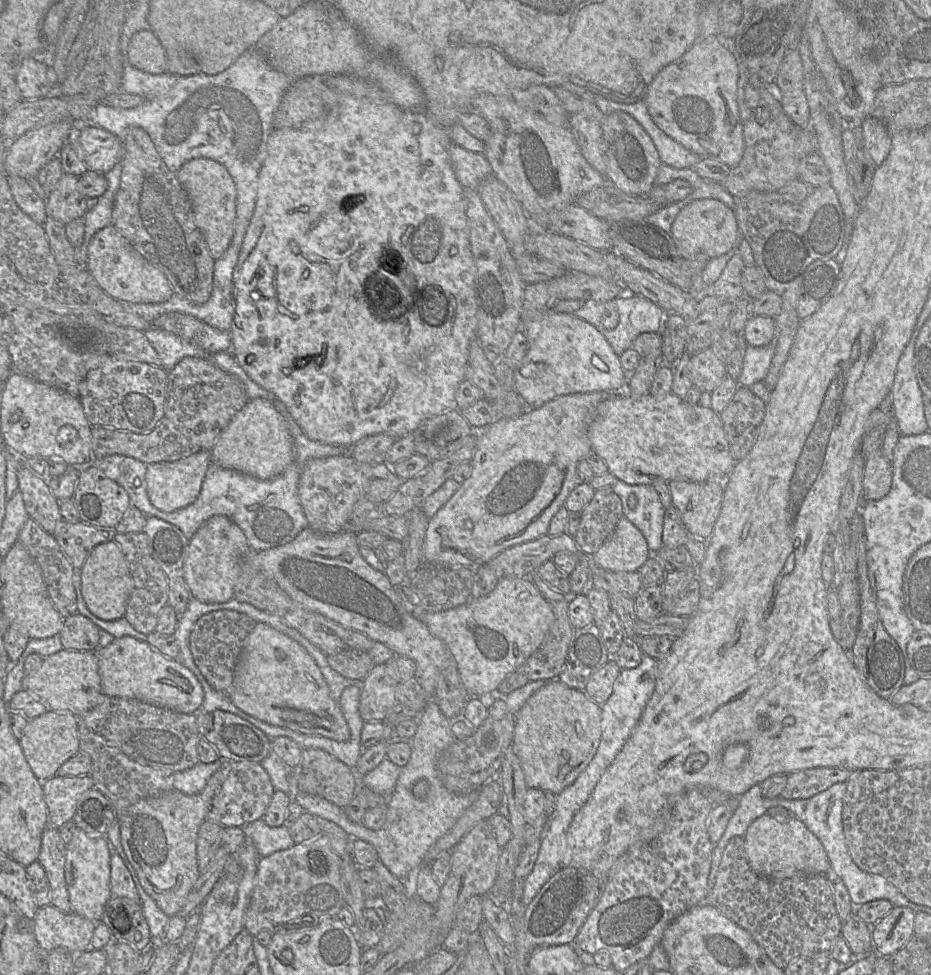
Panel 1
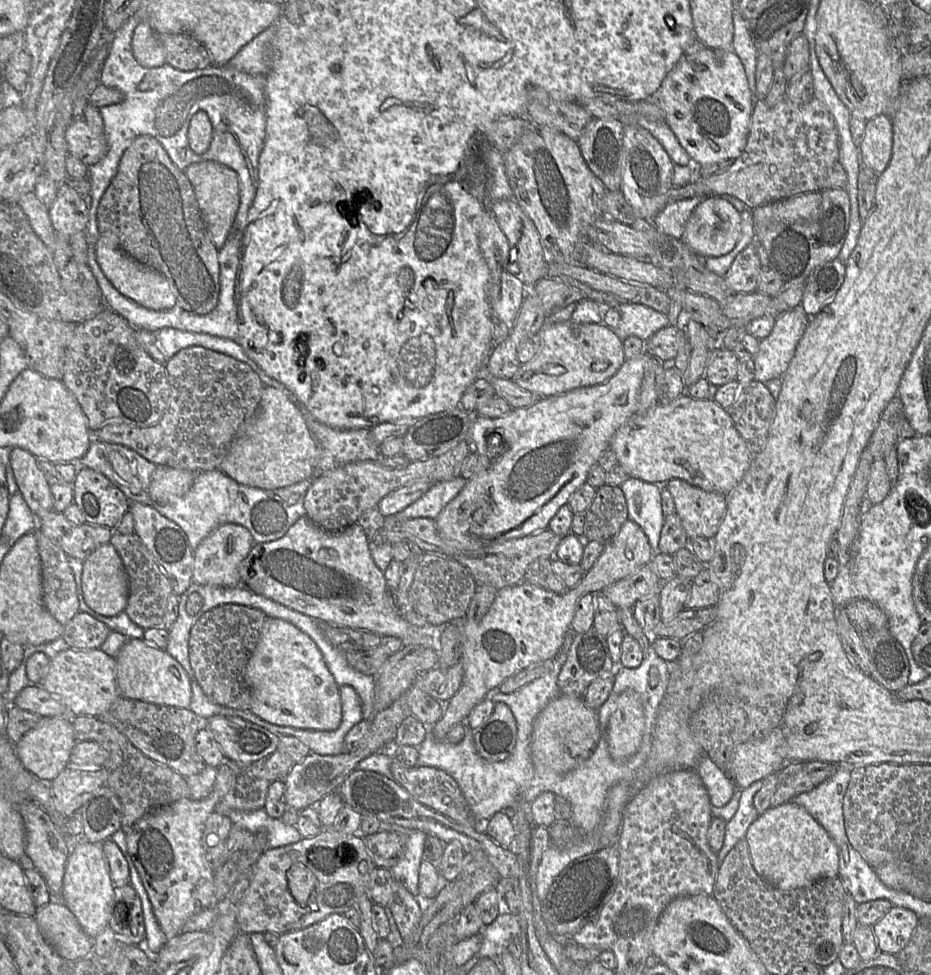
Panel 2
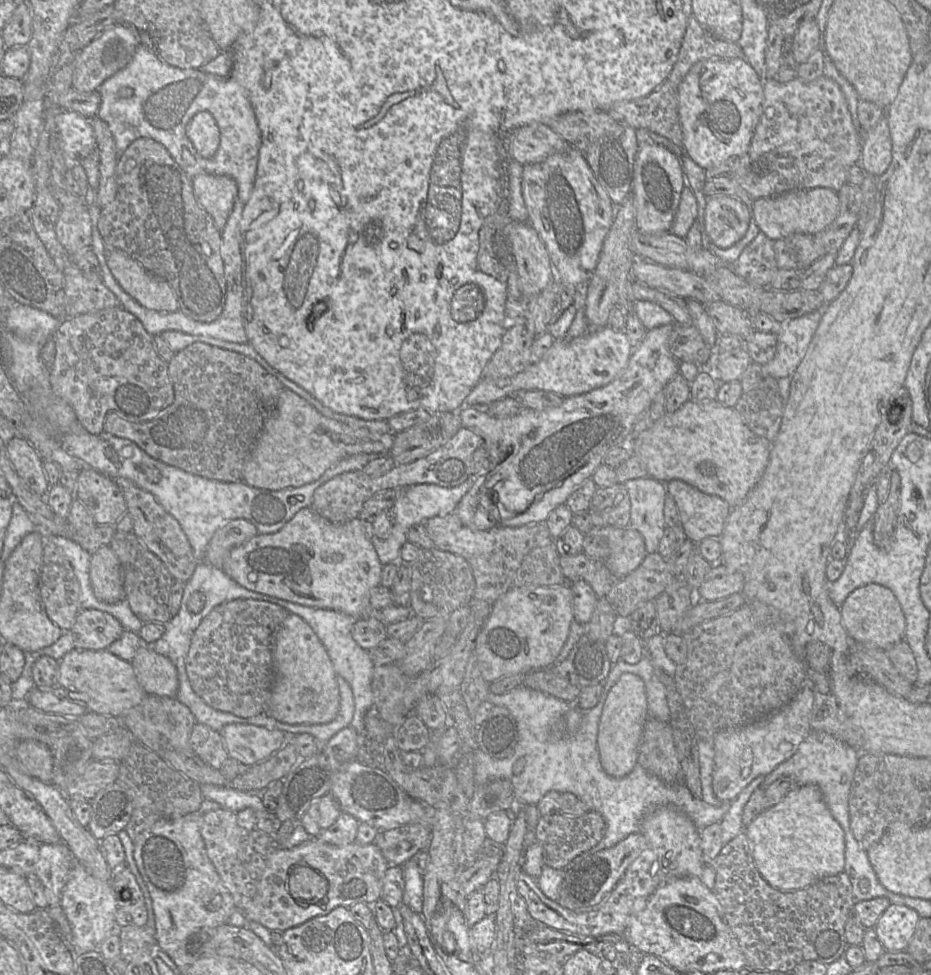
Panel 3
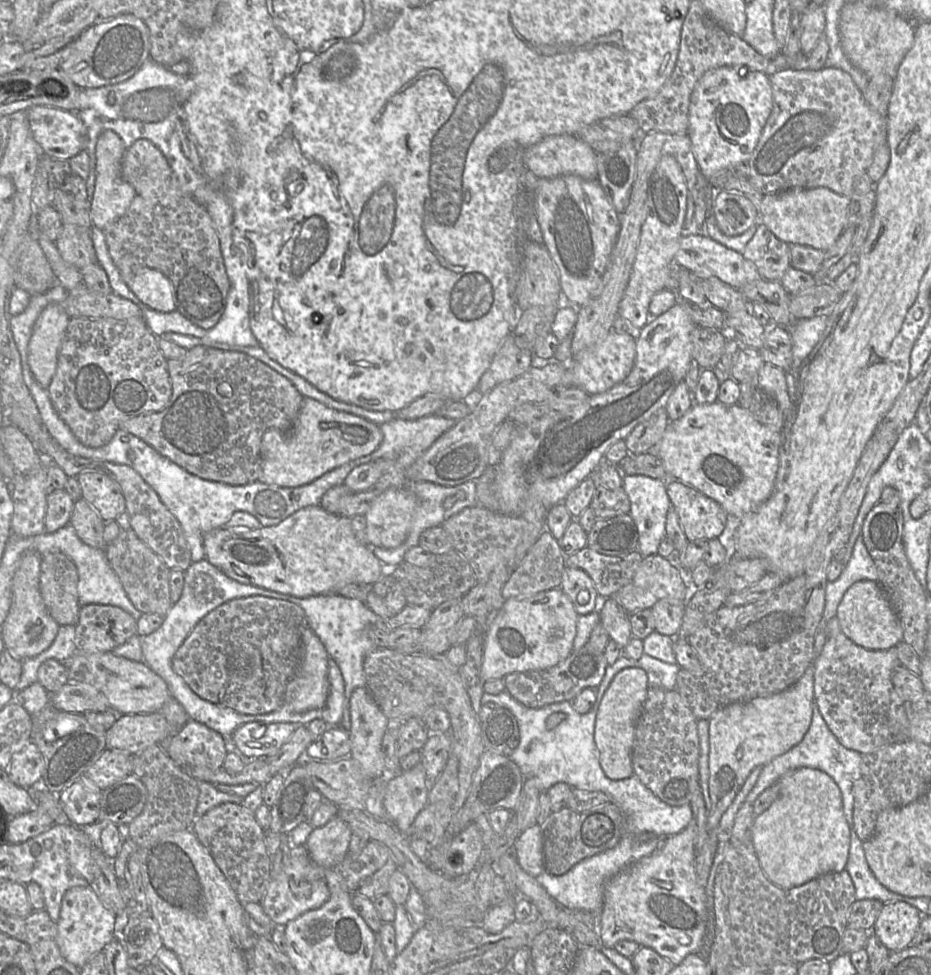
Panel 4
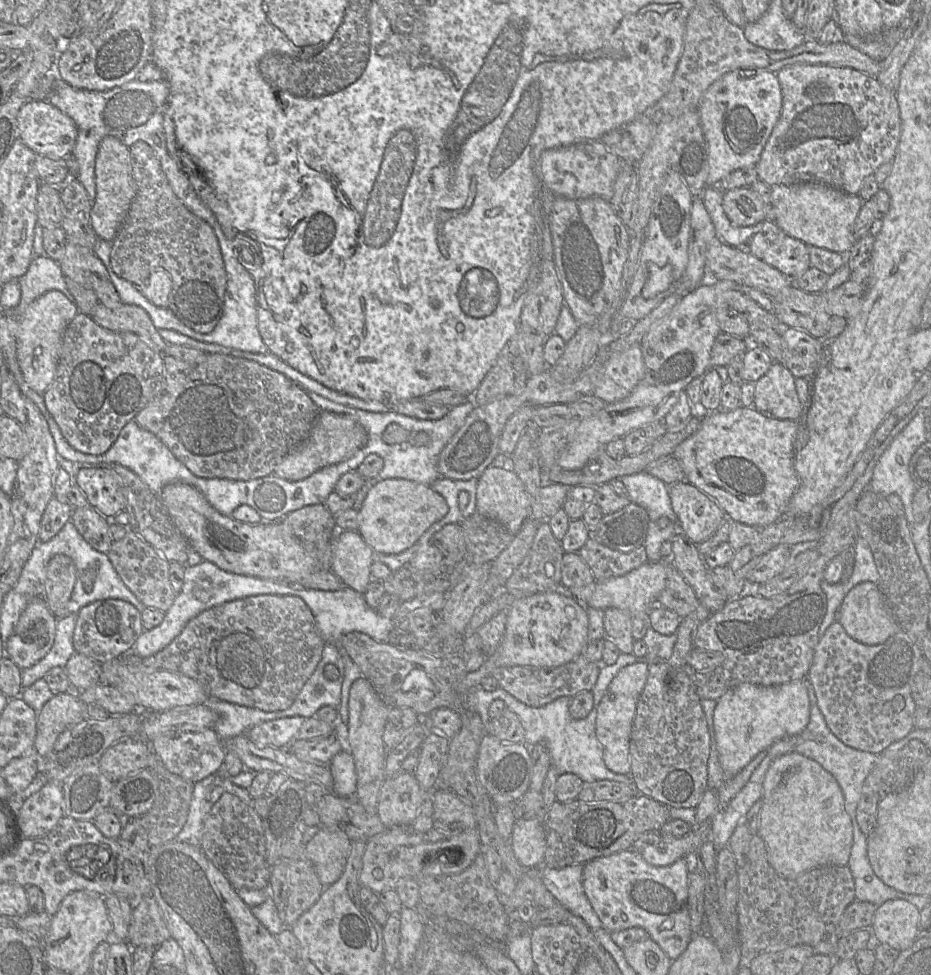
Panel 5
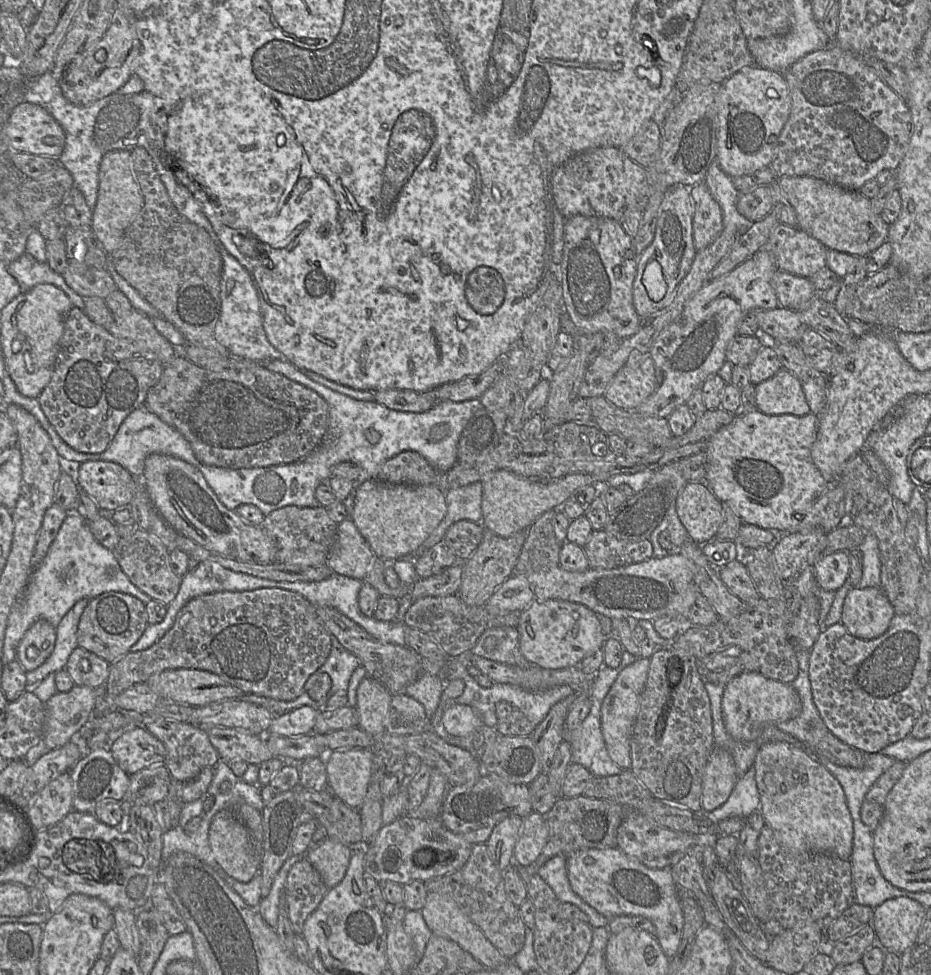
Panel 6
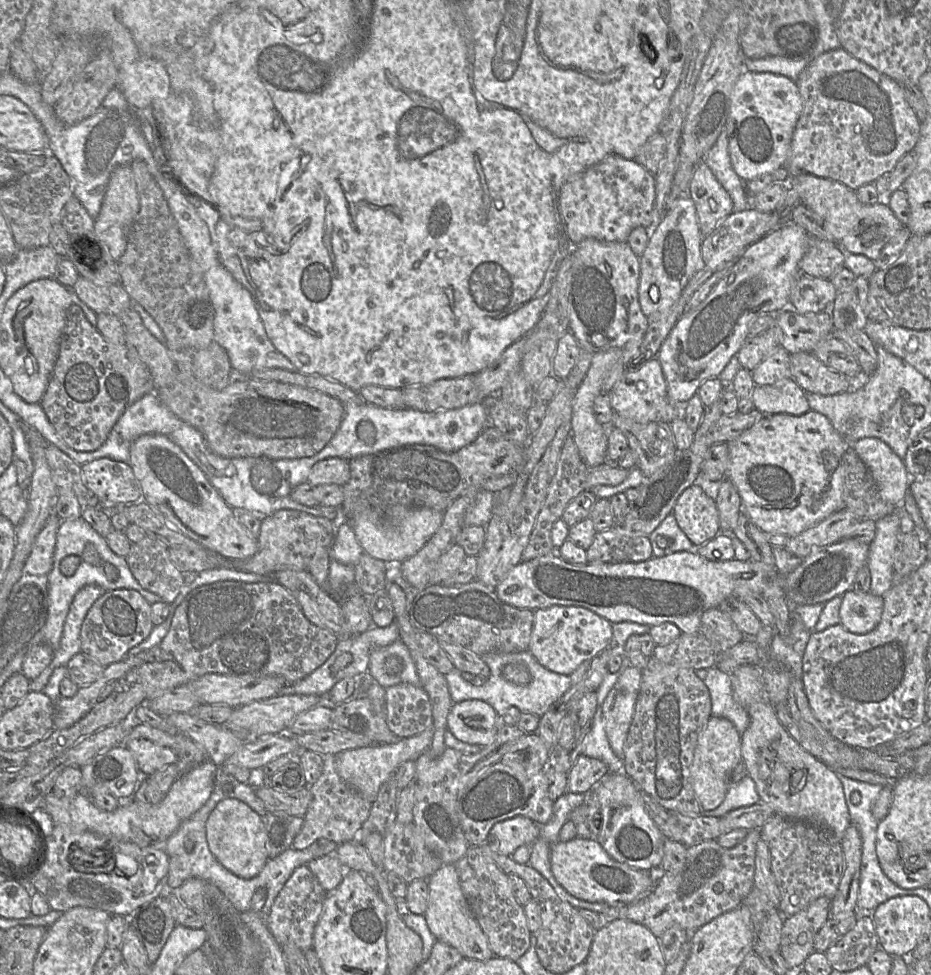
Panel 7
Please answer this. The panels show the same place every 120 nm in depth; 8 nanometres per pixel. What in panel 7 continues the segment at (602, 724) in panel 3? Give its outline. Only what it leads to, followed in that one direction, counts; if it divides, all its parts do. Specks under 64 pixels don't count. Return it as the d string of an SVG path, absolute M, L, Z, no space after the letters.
M629 666L609 691L602 705L605 732L613 753L624 762L624 744L634 716L642 670Z

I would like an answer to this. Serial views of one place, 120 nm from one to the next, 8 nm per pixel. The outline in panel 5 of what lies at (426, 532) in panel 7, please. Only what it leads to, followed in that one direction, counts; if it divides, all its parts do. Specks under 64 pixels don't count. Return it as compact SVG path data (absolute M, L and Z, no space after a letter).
M393 478L375 484L358 511L358 532L382 554L399 554L414 545L424 532L448 513L446 500L429 485Z

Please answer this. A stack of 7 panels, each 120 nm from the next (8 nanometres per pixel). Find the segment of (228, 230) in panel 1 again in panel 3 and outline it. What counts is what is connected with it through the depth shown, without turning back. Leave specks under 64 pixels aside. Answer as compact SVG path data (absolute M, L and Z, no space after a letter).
M198 174L191 179L197 203L212 217L222 232L237 196L237 183L229 176Z

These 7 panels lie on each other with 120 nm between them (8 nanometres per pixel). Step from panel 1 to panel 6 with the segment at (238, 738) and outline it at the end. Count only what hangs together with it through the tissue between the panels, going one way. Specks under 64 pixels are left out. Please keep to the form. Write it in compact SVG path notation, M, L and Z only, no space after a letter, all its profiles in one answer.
M309 706L292 710L284 715L275 716L266 735L296 737L313 733L316 719L321 710Z

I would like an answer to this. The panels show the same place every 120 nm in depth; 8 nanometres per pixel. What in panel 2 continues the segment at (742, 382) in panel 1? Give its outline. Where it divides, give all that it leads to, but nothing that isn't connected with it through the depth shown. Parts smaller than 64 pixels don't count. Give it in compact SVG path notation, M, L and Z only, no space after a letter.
M801 305L775 319L772 332L760 340L759 350L753 358L754 379L760 382L782 377L810 321Z

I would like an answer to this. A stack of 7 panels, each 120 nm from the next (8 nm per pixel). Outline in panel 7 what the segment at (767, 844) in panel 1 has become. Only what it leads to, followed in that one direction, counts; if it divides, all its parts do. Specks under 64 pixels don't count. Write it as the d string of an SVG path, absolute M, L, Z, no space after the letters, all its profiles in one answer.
M765 698L747 708L750 724L741 735L742 761L747 769L747 774L754 780L760 801L771 806L776 815L791 820L813 823L827 829L837 837L843 837L846 829L851 825L848 806L845 801L843 785L837 773L822 761L804 750L793 739L780 723L774 706Z

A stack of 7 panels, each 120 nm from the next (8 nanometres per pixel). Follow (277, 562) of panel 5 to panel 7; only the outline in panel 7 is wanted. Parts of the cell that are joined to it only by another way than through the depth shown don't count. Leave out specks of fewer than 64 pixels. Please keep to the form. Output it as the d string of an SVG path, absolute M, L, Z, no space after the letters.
M147 434L136 439L131 446L130 465L141 484L142 500L152 506L172 527L208 551L229 560L246 560L257 552L257 539L237 520L237 511L225 502L204 472L166 435Z

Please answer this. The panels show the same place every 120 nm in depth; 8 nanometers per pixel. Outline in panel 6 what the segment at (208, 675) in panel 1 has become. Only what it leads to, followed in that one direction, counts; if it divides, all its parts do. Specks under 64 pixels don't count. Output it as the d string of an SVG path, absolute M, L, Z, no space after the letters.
M259 588L251 591L221 591L191 599L177 613L173 626L153 646L128 652L110 665L106 682L107 712L118 710L115 698L150 676L169 669L195 669L217 674L244 694L291 701L303 692L307 679L328 658L332 635L317 616L316 608L302 595L281 588Z

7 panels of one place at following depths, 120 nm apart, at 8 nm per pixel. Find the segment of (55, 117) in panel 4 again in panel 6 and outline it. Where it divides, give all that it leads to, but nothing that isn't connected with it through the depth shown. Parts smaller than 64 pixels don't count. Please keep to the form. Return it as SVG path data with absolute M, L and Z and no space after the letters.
M25 101L13 108L4 131L12 151L59 158L65 146L64 130L55 118L41 106Z

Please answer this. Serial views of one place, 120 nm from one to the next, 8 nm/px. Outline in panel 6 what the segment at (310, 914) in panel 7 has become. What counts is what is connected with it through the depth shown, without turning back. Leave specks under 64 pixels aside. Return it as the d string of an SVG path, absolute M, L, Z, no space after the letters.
M305 857L290 869L284 895L288 904L288 915L295 934L302 935L308 916L319 906L328 888L321 876Z

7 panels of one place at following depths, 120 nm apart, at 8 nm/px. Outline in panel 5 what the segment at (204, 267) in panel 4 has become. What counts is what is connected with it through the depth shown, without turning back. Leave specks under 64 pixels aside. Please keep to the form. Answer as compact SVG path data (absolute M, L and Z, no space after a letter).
M138 141L130 148L132 175L136 183L133 199L125 220L112 240L111 266L121 278L135 286L141 286L157 269L166 270L172 279L172 291L168 308L185 325L201 334L214 330L224 311L226 270L217 236L213 228L194 215L173 192L154 150L145 142Z

